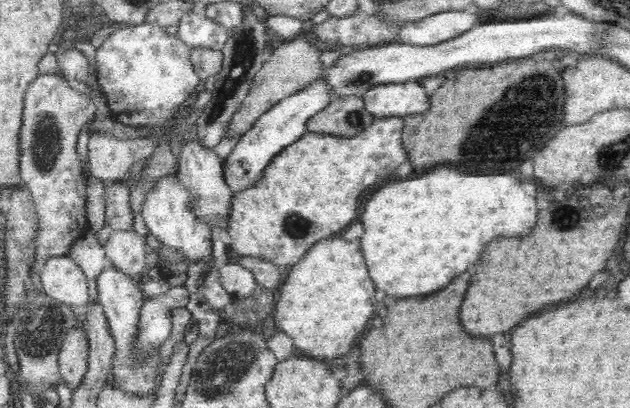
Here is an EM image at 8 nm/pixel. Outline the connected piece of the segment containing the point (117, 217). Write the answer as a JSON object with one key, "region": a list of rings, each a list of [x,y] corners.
{"region":[[[107,184],[105,197],[105,220],[111,231],[132,231],[134,215],[130,207],[130,191],[127,184]]]}

